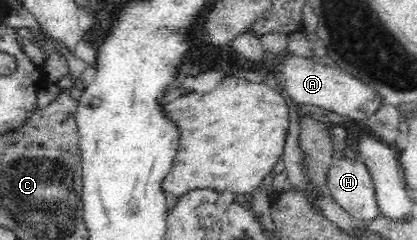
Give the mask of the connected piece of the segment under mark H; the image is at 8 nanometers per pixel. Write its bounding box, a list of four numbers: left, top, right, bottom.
[327,157,379,223]

